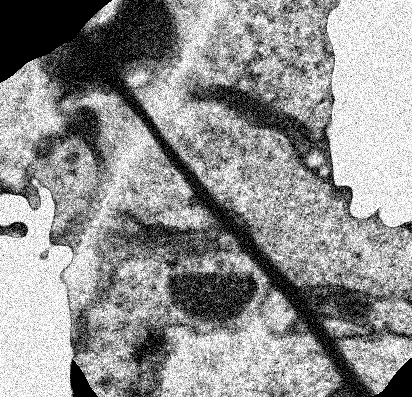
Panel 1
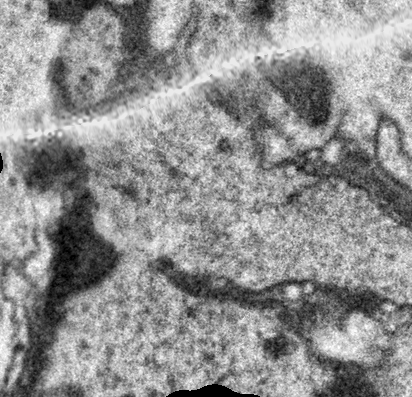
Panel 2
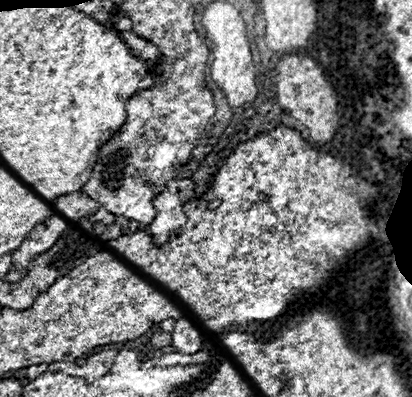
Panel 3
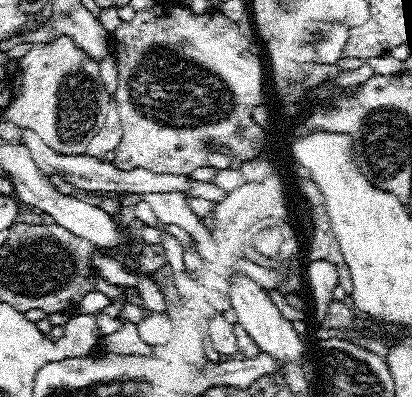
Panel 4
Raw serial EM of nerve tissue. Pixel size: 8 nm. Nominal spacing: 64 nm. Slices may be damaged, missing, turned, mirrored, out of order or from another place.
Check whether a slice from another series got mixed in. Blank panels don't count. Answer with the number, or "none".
4

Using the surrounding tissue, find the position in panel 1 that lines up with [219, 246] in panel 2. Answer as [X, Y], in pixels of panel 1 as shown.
[226, 147]

